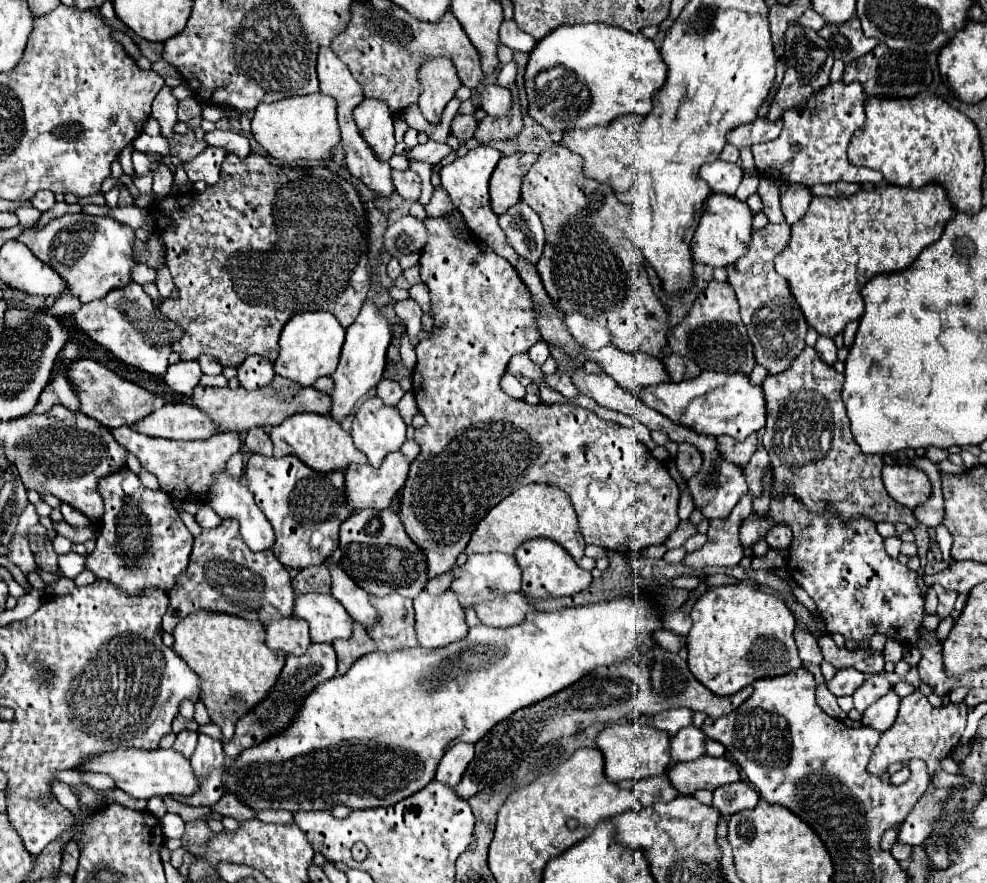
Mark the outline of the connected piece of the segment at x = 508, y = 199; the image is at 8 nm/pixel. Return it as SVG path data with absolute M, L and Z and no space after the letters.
M516 153L498 161L490 177L490 207L496 215L502 215L518 201L522 179L534 163L534 153Z

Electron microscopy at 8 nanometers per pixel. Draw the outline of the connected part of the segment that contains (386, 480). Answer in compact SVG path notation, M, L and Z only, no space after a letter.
M400 451L396 453L390 453L382 467L374 469L370 465L348 465L348 469L344 471L344 479L346 479L346 505L348 505L348 511L350 513L358 513L362 509L388 509L390 507L390 501L392 497L404 487L406 483L406 477L408 477L408 467L410 463L404 459L404 455Z

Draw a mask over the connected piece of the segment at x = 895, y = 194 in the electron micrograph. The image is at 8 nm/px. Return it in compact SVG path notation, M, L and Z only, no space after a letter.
M930 183L922 189L904 189L896 185L880 185L874 191L860 191L852 197L814 197L808 213L792 227L790 243L774 259L776 271L786 277L788 287L798 301L806 323L818 331L818 335L834 339L844 331L850 321L858 321L864 313L862 287L880 273L896 273L908 269L922 249L936 243L944 231L944 225L954 215L948 195L942 185Z

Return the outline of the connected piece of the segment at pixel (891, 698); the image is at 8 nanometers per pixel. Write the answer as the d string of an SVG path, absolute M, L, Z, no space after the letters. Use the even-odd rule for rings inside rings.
M890 689L888 695L878 699L872 707L868 707L862 713L862 721L860 723L864 727L872 727L872 729L884 733L888 727L892 727L896 715L898 715L898 701L900 701L900 697Z

